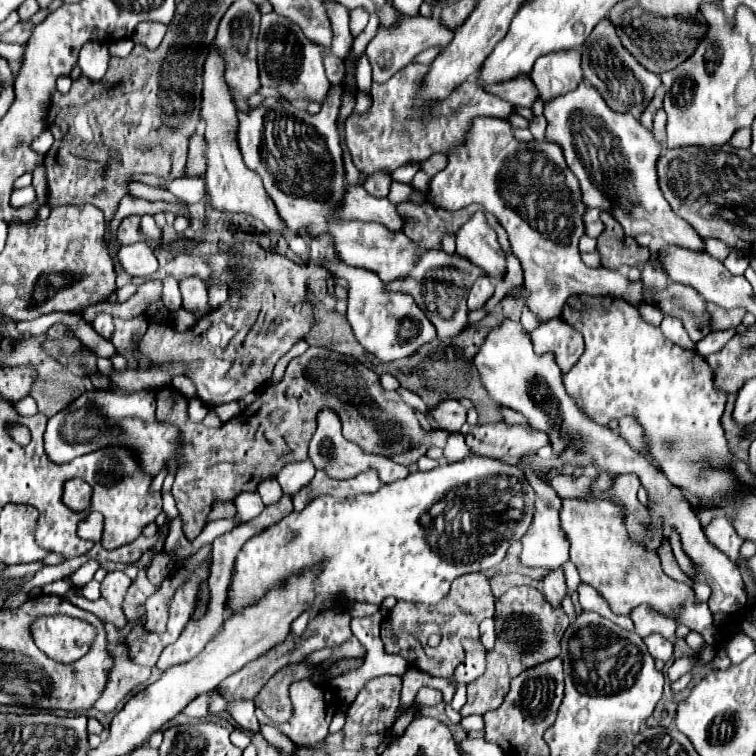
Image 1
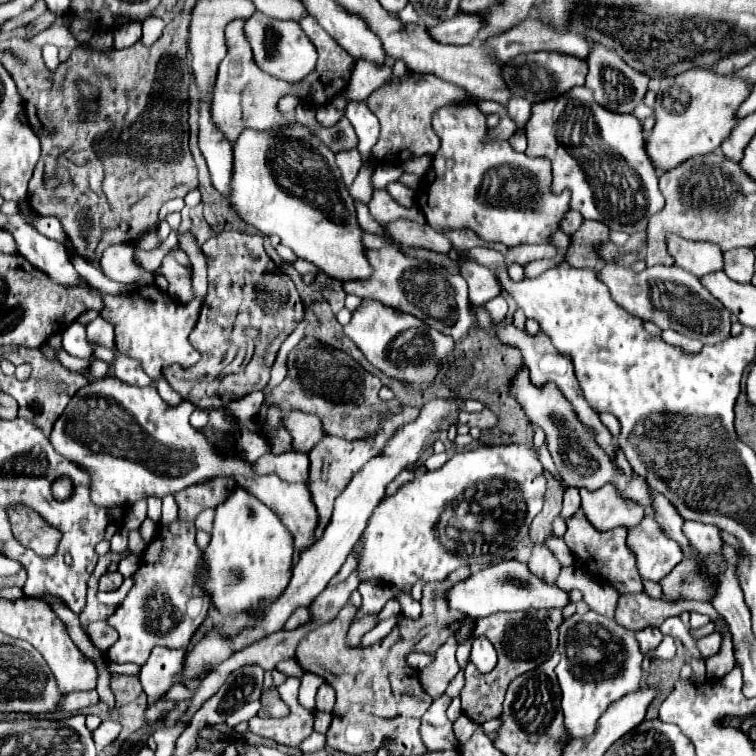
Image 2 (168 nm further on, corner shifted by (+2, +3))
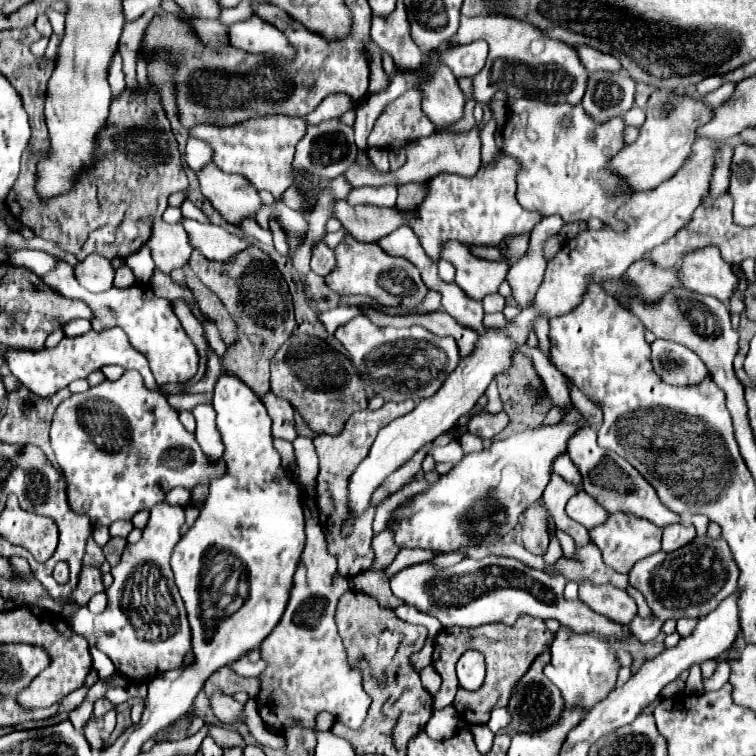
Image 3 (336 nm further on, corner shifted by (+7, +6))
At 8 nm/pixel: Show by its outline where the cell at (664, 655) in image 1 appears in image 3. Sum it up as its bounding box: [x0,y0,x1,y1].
[628,537,740,641]

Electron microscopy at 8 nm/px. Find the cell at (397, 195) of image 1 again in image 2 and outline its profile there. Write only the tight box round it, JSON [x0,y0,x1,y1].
[369,188,425,226]

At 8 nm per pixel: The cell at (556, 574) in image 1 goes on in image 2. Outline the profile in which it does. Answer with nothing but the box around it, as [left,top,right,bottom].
[529,544,561,584]

